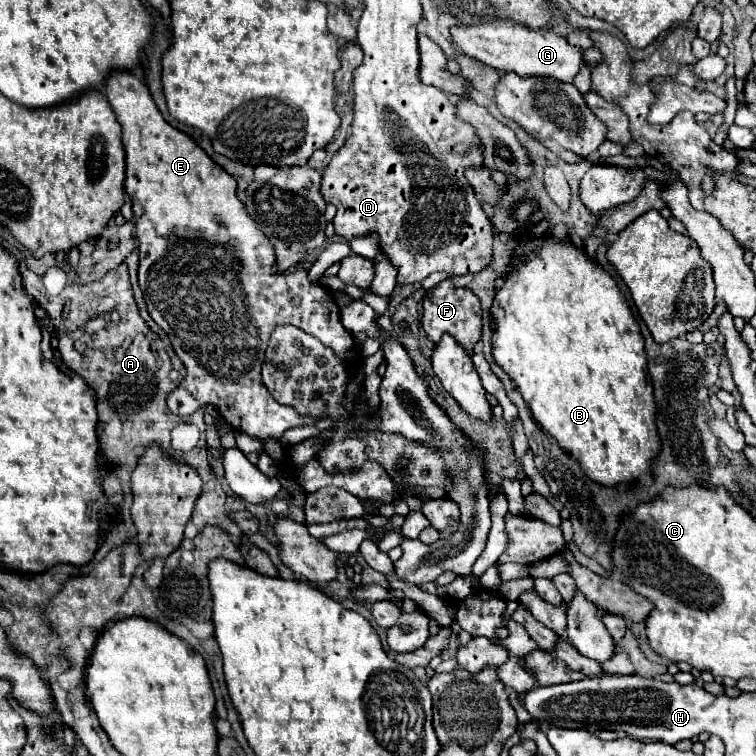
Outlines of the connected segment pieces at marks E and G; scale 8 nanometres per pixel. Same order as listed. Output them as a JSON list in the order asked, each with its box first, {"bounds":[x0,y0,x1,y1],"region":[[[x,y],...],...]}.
[{"bounds":[104,70,356,440],"region":[[[112,70],[106,80],[104,80],[104,92],[106,92],[106,98],[116,114],[116,120],[122,124],[122,144],[124,144],[124,152],[126,152],[126,182],[124,182],[124,190],[126,194],[130,196],[132,200],[132,212],[134,212],[134,218],[136,218],[136,238],[138,238],[138,250],[140,250],[140,268],[138,268],[138,282],[140,282],[140,288],[144,292],[144,300],[148,304],[148,312],[150,316],[154,318],[154,322],[168,334],[170,342],[172,342],[172,348],[176,350],[176,354],[180,356],[180,360],[184,362],[188,374],[182,378],[180,386],[176,390],[170,392],[168,396],[168,408],[172,414],[178,414],[178,416],[188,416],[192,414],[194,410],[198,410],[200,406],[204,404],[214,404],[220,412],[220,416],[236,430],[236,432],[246,432],[250,436],[256,436],[256,438],[276,438],[280,440],[282,432],[292,428],[292,426],[300,426],[304,424],[306,420],[298,416],[298,412],[294,408],[288,408],[288,406],[282,406],[278,404],[270,394],[268,390],[264,388],[262,384],[262,378],[260,378],[260,368],[262,368],[262,362],[264,362],[264,352],[268,348],[268,340],[270,340],[270,334],[274,332],[276,326],[280,324],[292,324],[292,326],[298,326],[302,328],[304,332],[316,336],[318,340],[322,340],[324,346],[328,348],[334,348],[334,352],[340,352],[340,358],[346,360],[348,364],[356,366],[356,344],[354,344],[354,338],[352,334],[340,324],[340,308],[336,304],[336,298],[332,292],[328,292],[328,288],[324,288],[322,284],[312,284],[308,280],[308,274],[306,270],[296,270],[292,273],[283,273],[277,275],[272,272],[272,258],[274,258],[274,250],[272,250],[272,244],[266,240],[264,234],[260,234],[260,228],[256,228],[256,222],[248,216],[244,204],[238,200],[236,196],[236,180],[232,176],[228,176],[224,172],[224,168],[220,168],[216,162],[210,160],[210,156],[190,138],[186,136],[184,132],[172,128],[160,114],[160,110],[156,108],[146,84],[132,72],[132,70]]]},{"bounds":[450,20,586,84],"region":[[[496,20],[492,24],[474,24],[474,26],[460,24],[452,26],[450,34],[460,52],[484,62],[486,66],[502,74],[514,72],[518,76],[542,76],[572,84],[576,74],[586,66],[582,48],[570,46],[566,38],[554,34],[552,30],[532,32],[520,24],[512,24],[510,20]]]}]

